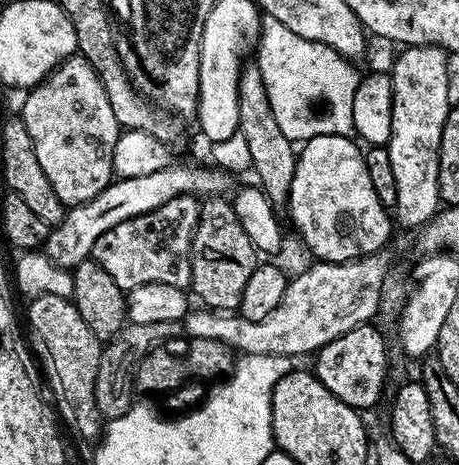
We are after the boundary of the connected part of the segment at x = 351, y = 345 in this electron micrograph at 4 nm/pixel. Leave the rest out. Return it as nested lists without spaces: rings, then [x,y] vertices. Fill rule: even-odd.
[[[372,323],[355,326],[355,330],[347,330],[335,342],[327,342],[315,353],[318,380],[343,402],[347,402],[358,410],[373,408],[381,400],[385,392],[385,379],[389,376],[389,352],[385,349],[385,336]]]

